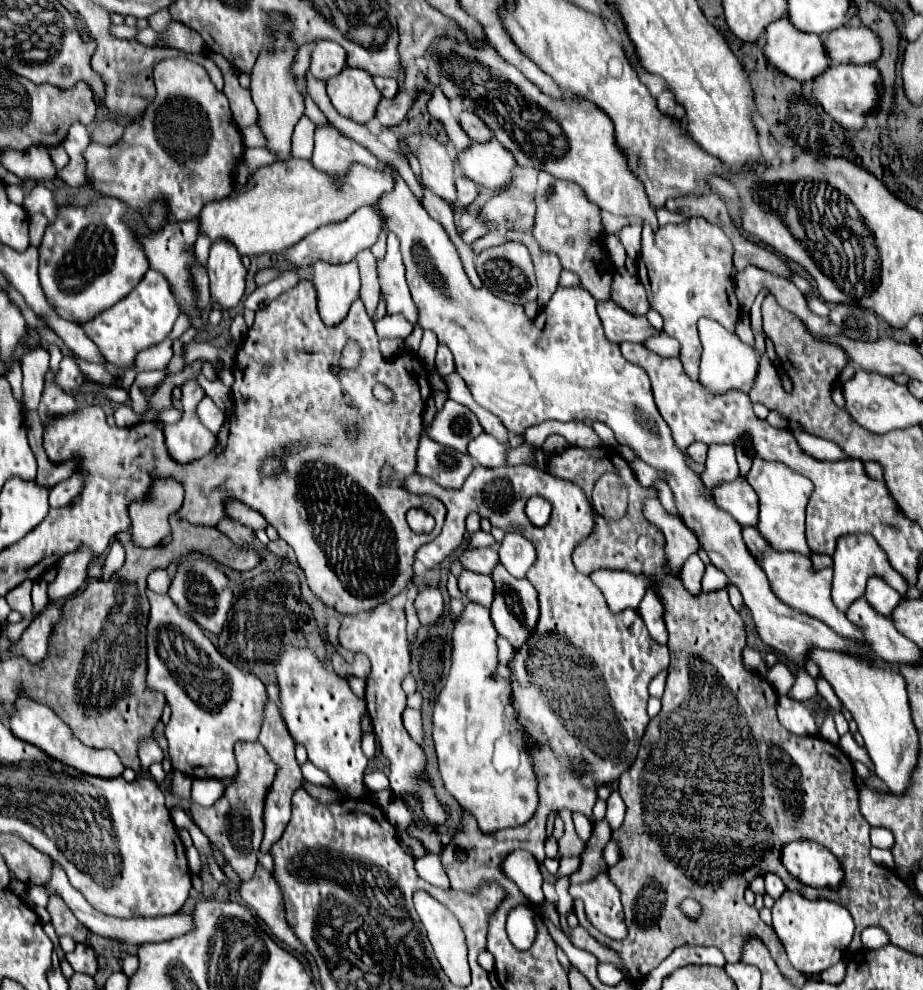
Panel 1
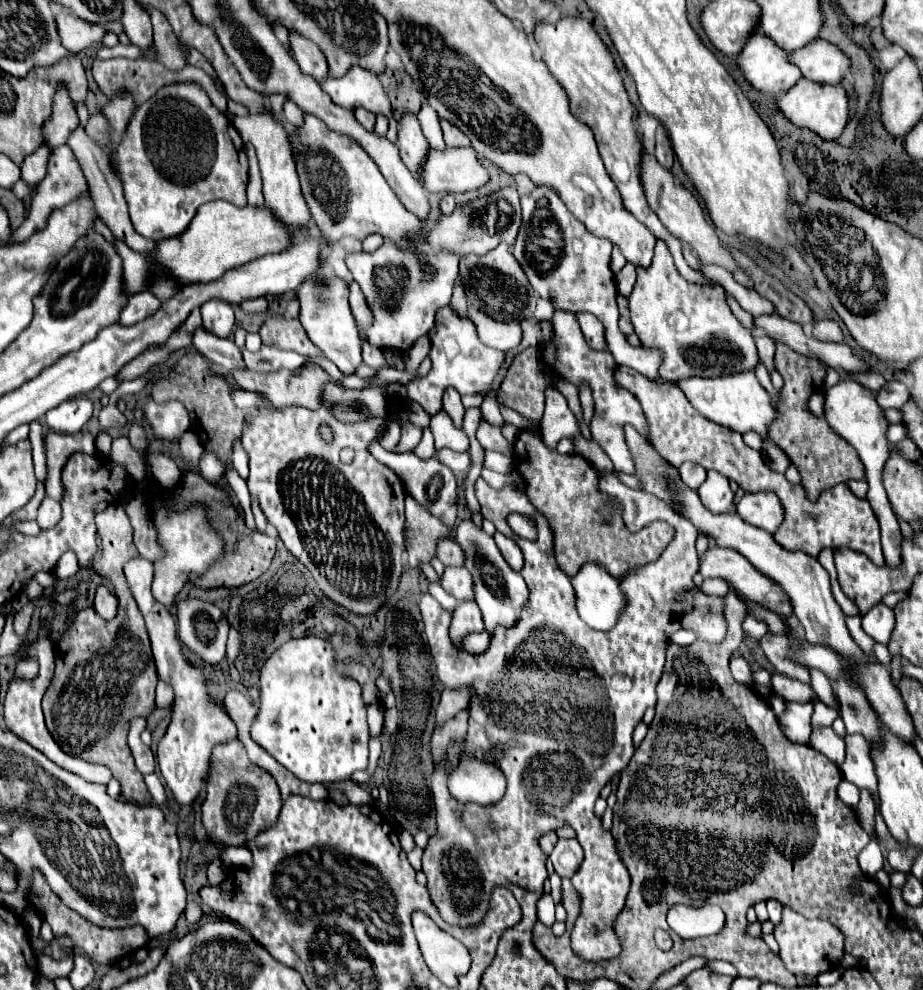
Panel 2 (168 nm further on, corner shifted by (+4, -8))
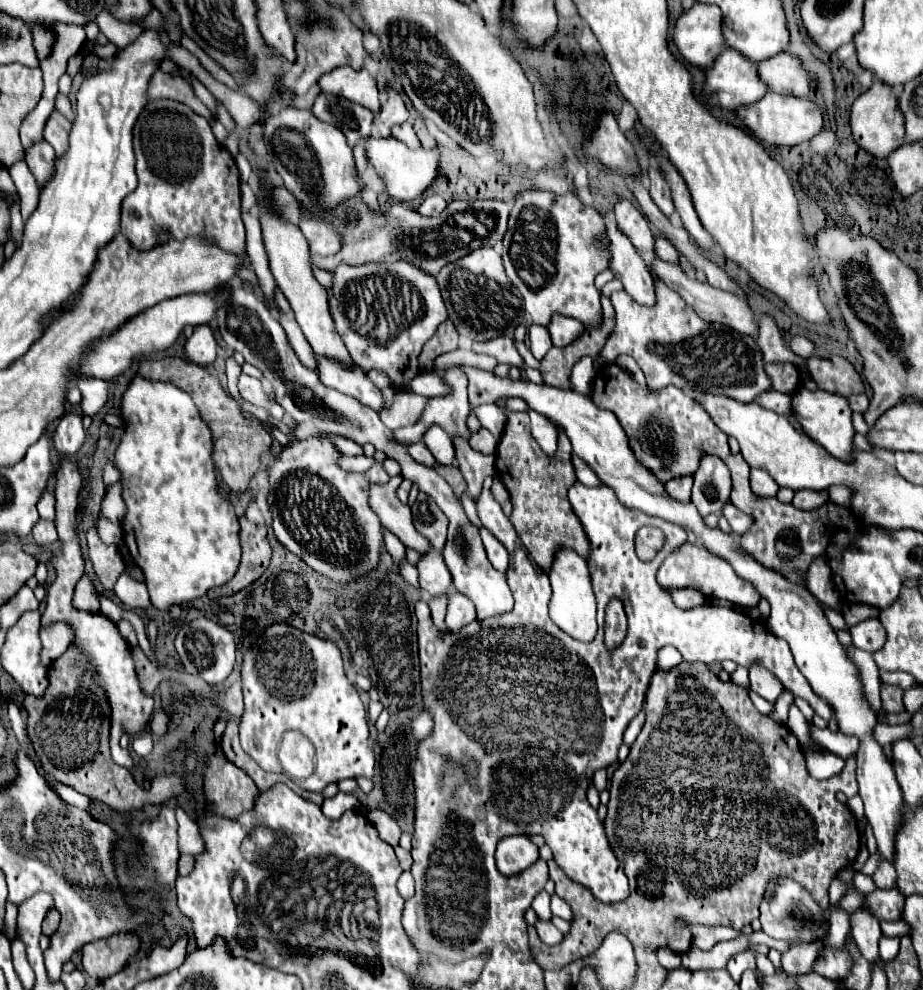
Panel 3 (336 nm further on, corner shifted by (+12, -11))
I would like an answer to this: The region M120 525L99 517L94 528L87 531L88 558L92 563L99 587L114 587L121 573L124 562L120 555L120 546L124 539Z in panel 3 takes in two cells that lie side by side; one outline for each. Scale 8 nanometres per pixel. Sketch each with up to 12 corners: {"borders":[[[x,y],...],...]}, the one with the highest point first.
{"borders":[[[99,517],[95,521],[101,541],[106,545],[122,545],[120,525]],[[87,531],[88,558],[99,587],[114,587],[124,562],[120,547]]]}

